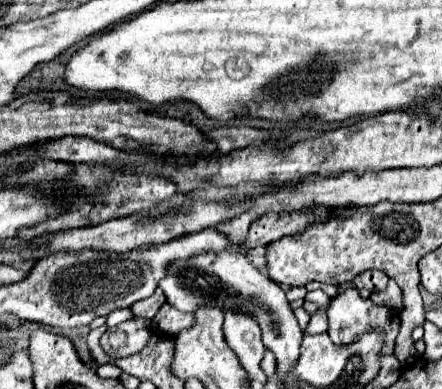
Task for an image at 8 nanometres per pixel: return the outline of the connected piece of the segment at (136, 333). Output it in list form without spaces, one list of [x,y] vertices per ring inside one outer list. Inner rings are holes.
[[[131,318],[123,324],[119,324],[117,328],[113,328],[111,332],[121,332],[125,334],[125,344],[117,350],[119,356],[127,356],[127,354],[135,354],[139,352],[147,340],[149,340],[149,334],[151,334],[151,322],[145,320],[145,318]]]

